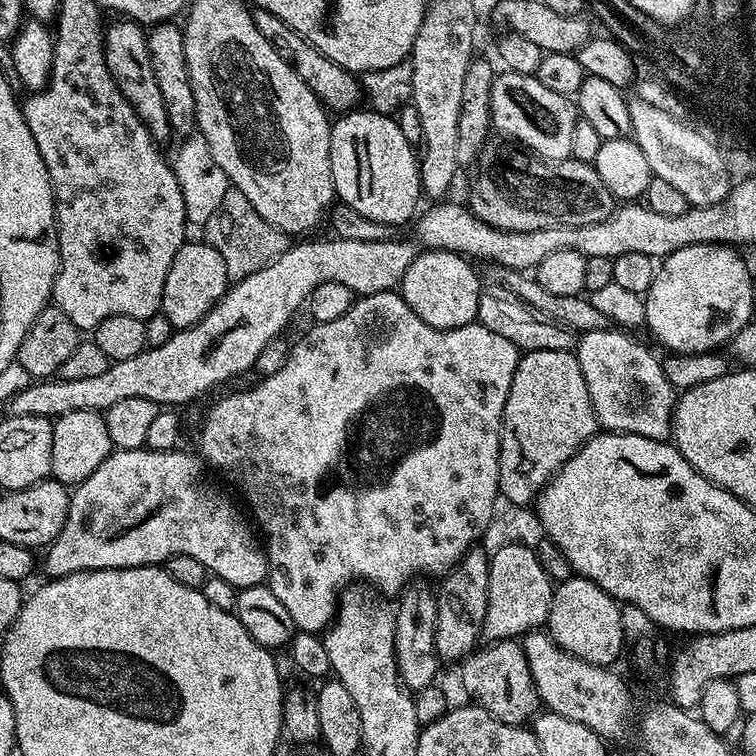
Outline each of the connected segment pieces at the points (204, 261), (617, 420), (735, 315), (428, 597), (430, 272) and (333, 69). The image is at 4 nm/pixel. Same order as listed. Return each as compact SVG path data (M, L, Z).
M186 242L180 247L178 254L174 254L174 262L170 262L166 286L162 286L160 312L176 330L194 326L222 299L230 287L226 262L222 262L222 254L218 254L218 250L214 250L207 242L199 243Z
M609 326L583 333L575 345L574 355L582 366L586 390L590 390L596 423L610 432L629 432L651 440L668 440L672 435L677 389L666 378L661 357L656 357L642 341L632 336L627 331Z
M695 244L694 246L682 246L678 250L674 250L674 254L663 257L659 261L656 269L656 277L650 286L650 290L645 292L644 305L646 306L646 318L644 324L646 328L656 335L656 340L662 347L668 348L669 353L675 354L678 352L710 352L719 349L719 344L727 345L738 334L738 330L742 330L746 325L753 323L752 316L752 276L748 273L748 264L739 256L735 247L726 244Z
M412 581L399 595L395 618L395 656L400 680L409 691L417 692L435 683L440 659L435 648L437 595L427 581Z
M421 251L414 262L410 262L398 285L399 291L422 322L435 328L461 328L476 320L482 291L482 283L471 265L473 263L459 252Z
M252 8L251 13L254 18L254 26L258 26L258 30L262 30L262 38L266 38L266 42L270 42L270 46L274 46L274 50L278 50L280 57L296 71L298 78L302 78L302 82L306 82L306 86L310 86L310 90L319 98L325 109L331 110L333 113L336 111L336 114L343 114L359 105L356 103L362 100L362 84L353 73L330 62L330 58L326 58L317 48L307 44L293 28L286 26L286 22L282 22L282 18L270 14L264 8Z

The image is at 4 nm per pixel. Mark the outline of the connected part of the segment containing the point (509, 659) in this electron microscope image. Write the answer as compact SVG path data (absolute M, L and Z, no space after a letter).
M515 639L488 642L459 661L460 684L471 703L485 708L494 718L507 724L527 725L541 707L530 666L524 657L523 643Z

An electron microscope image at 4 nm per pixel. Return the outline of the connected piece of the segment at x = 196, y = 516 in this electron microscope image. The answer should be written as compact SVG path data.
M147 446L116 450L113 451L111 456L107 456L104 459L102 466L98 466L98 470L94 470L94 474L90 474L90 478L86 478L82 483L75 485L68 502L68 517L66 518L66 522L62 526L58 538L47 545L46 551L43 553L45 556L42 556L42 572L44 568L45 577L55 578L58 576L69 576L75 572L93 572L99 568L143 568L145 566L160 566L174 554L190 554L190 558L198 558L198 562L202 562L202 566L207 568L211 575L217 576L218 578L226 578L226 582L230 582L238 590L241 588L253 588L256 584L264 584L268 579L268 553L262 547L253 525L246 519L243 511L240 513L236 509L235 502L222 489L215 488L204 477L206 468L199 455L192 453L191 456L188 452L180 451L159 452Z

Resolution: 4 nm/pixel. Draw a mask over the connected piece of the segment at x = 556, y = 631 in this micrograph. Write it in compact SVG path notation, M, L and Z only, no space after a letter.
M583 578L561 580L555 585L546 631L559 648L582 658L582 662L612 666L626 648L620 610L621 605L594 582Z

